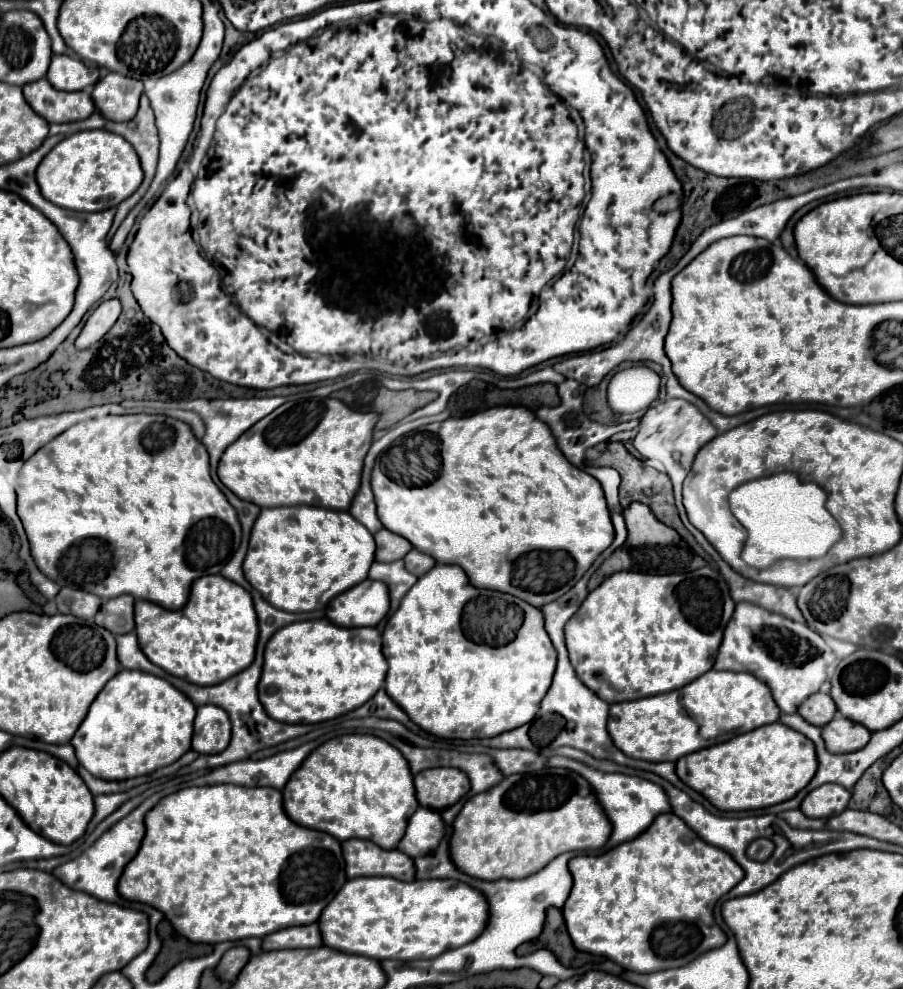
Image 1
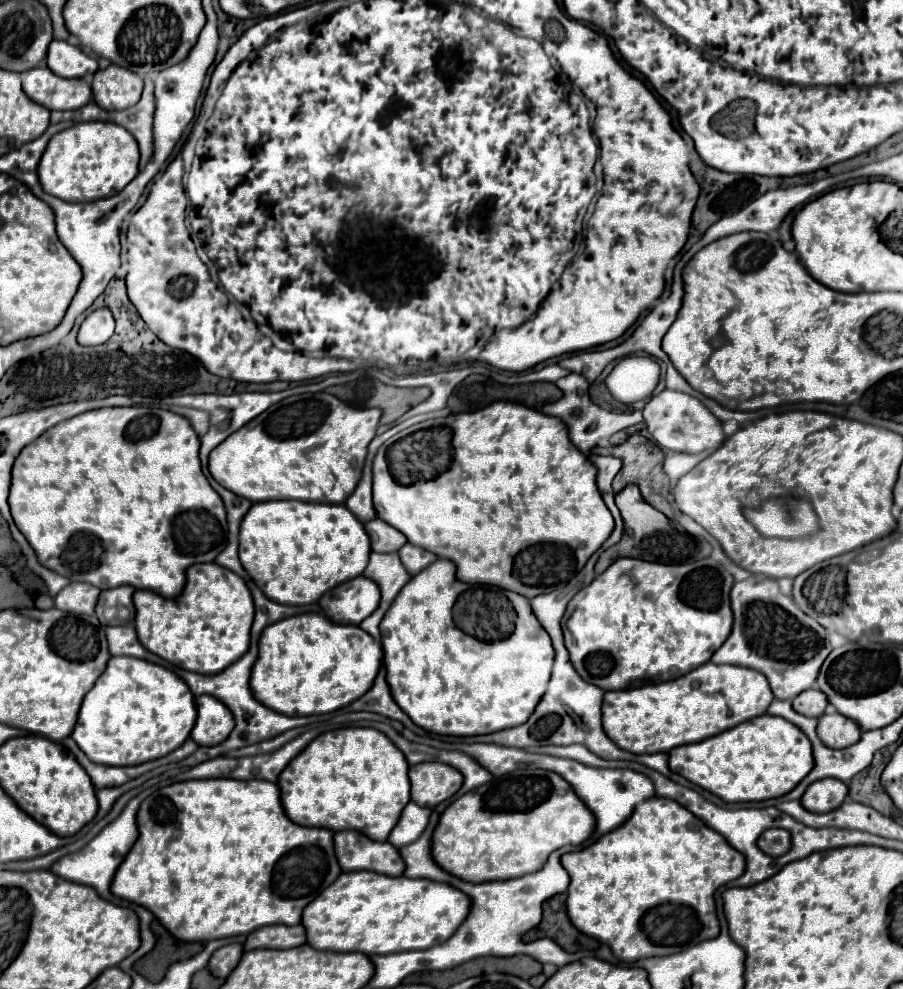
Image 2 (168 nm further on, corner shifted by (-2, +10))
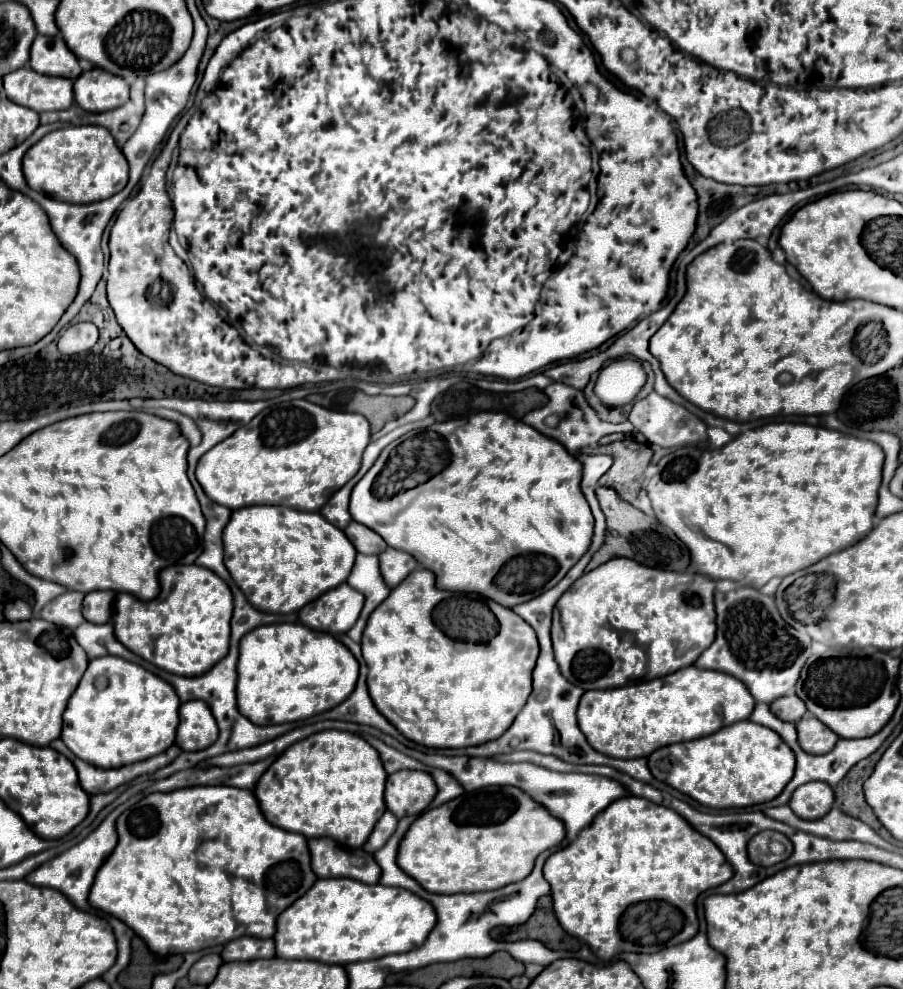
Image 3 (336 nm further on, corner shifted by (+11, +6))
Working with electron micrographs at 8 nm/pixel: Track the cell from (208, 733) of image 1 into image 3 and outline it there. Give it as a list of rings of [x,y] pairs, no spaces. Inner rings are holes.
[[[189,700],[179,708],[179,726],[175,744],[187,752],[197,752],[217,740],[219,728],[211,708],[203,700]]]

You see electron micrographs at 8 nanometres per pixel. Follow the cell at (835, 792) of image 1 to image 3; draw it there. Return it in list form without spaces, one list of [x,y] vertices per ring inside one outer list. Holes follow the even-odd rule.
[[[807,782],[797,788],[789,800],[793,812],[805,820],[815,820],[825,816],[833,808],[833,790],[825,782]]]

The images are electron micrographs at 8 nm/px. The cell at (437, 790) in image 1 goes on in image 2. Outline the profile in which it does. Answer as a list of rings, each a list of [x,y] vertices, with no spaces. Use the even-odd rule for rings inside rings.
[[[426,762],[410,768],[410,784],[412,800],[426,808],[434,808],[462,788],[464,776],[450,764]]]

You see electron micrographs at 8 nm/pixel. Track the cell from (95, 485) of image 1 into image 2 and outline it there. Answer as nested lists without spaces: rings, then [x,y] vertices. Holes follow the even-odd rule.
[[[130,406],[130,408],[100,408],[90,410],[86,414],[78,414],[76,418],[64,420],[54,428],[46,430],[38,440],[28,444],[14,462],[12,468],[12,488],[10,488],[10,510],[18,530],[26,536],[30,546],[34,548],[42,566],[66,576],[68,580],[88,582],[100,590],[130,585],[135,589],[152,590],[164,598],[178,598],[186,584],[186,568],[200,562],[214,562],[216,556],[226,548],[228,536],[228,520],[220,494],[210,486],[208,478],[202,472],[200,458],[200,438],[184,416],[178,416],[170,410],[162,408],[146,408],[146,406]]]

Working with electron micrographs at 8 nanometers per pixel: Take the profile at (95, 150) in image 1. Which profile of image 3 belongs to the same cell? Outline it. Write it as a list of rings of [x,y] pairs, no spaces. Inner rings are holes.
[[[75,126],[49,132],[25,152],[23,172],[33,190],[69,204],[101,202],[117,194],[129,180],[129,164],[123,152],[107,128],[101,126]]]

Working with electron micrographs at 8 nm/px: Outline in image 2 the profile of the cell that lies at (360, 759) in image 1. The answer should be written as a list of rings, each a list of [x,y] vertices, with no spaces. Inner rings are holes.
[[[338,728],[314,738],[280,774],[280,798],[286,816],[302,826],[330,828],[332,832],[366,832],[372,840],[388,840],[402,808],[410,802],[408,762],[402,750],[374,728]]]

